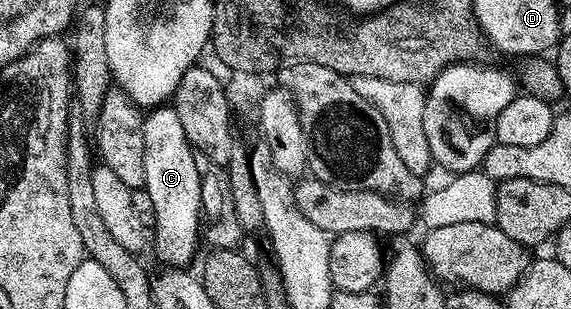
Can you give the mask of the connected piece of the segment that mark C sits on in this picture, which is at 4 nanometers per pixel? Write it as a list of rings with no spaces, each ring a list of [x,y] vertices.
[[[164,103],[152,108],[143,119],[143,134],[145,135],[145,183],[143,188],[149,191],[149,199],[153,199],[153,245],[155,253],[167,267],[187,267],[195,257],[195,248],[201,245],[201,214],[202,177],[194,163],[195,150],[187,142],[185,131],[181,127],[181,119],[177,119],[177,111],[170,104]]]

